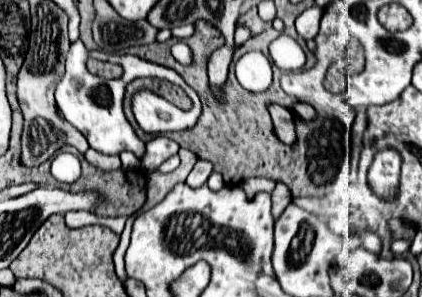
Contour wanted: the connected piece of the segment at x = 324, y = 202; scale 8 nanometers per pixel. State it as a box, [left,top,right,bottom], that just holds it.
[139,21,379,229]

